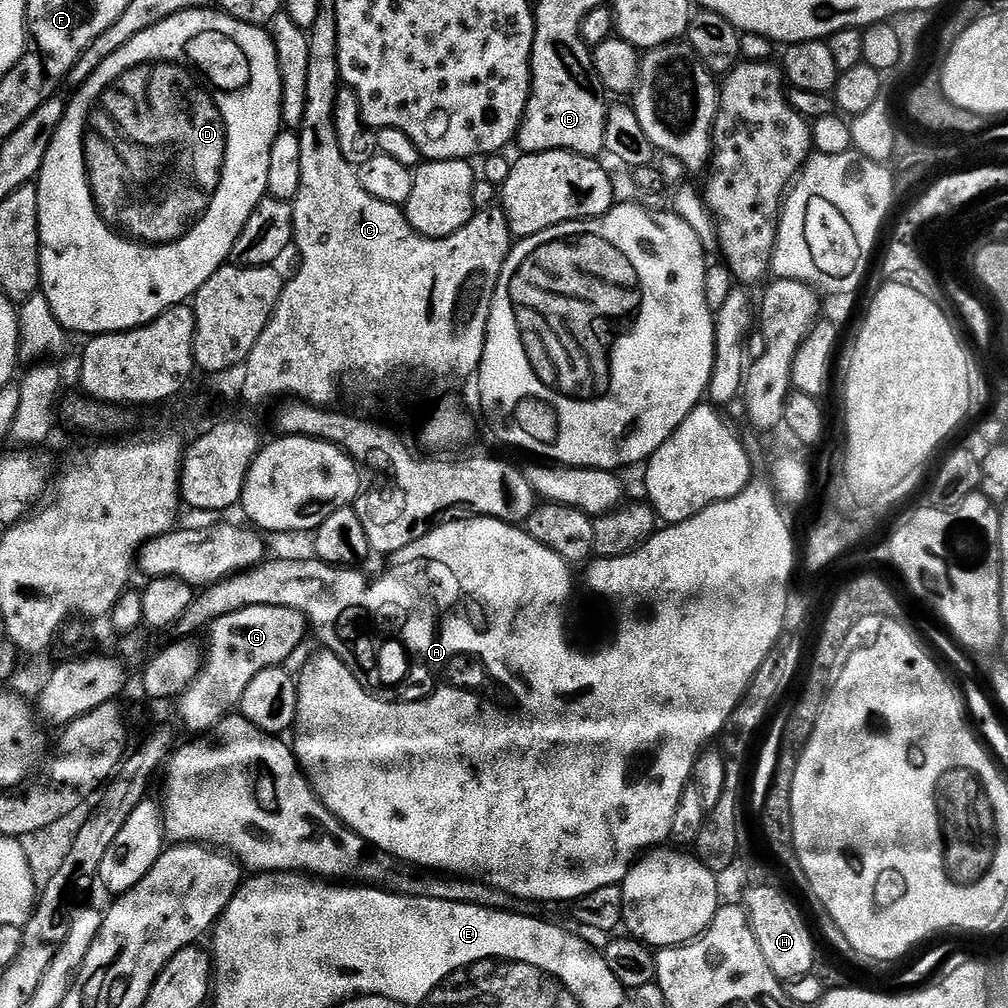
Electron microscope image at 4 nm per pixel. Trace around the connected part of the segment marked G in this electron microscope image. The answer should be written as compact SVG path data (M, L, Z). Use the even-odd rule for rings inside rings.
M250 606L237 612L230 612L218 617L210 625L212 633L208 636L208 648L203 657L200 672L188 684L188 688L178 697L180 704L180 720L184 728L192 734L207 734L239 705L242 694L246 694L246 686L254 682L258 674L267 668L278 668L287 665L288 659L300 648L306 633L304 615L298 610L290 610L282 606Z

